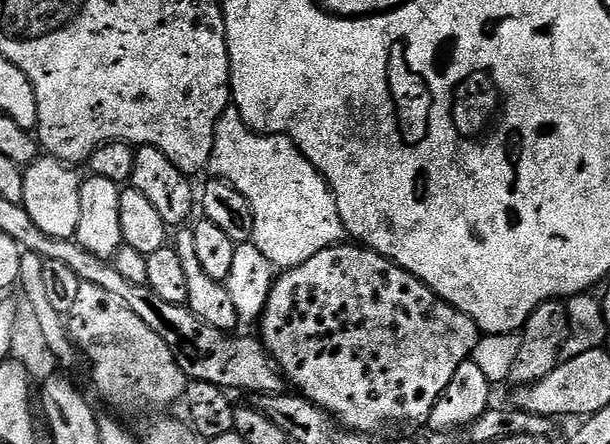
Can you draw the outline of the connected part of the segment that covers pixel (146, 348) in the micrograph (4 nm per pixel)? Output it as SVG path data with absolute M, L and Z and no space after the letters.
M81 283L76 302L67 315L69 336L85 352L93 368L99 394L121 407L165 407L184 398L186 375L175 363L171 347L116 296L96 283Z

